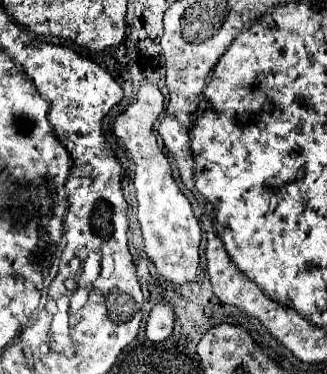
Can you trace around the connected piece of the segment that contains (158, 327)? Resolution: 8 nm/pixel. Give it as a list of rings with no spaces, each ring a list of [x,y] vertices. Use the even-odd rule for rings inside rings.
[[[157,301],[157,303],[151,307],[151,313],[149,313],[147,323],[145,323],[147,339],[153,341],[153,343],[165,341],[165,339],[171,335],[173,325],[175,325],[173,307],[171,307],[169,303],[165,303],[165,301]]]

